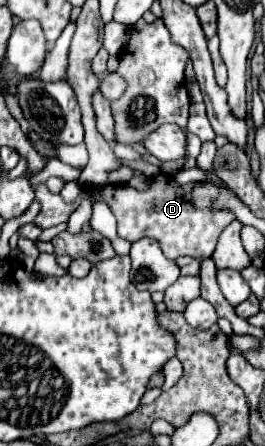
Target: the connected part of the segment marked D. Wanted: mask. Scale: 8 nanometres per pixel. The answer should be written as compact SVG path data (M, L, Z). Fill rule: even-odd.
M159 175L151 181L151 189L139 193L129 185L107 185L91 189L91 199L105 199L117 217L119 237L127 241L139 241L143 237L157 239L167 259L177 259L189 255L195 259L205 259L213 255L221 231L235 219L227 209L213 211L211 199L217 197L217 189L209 183L189 183L177 185L173 177Z

